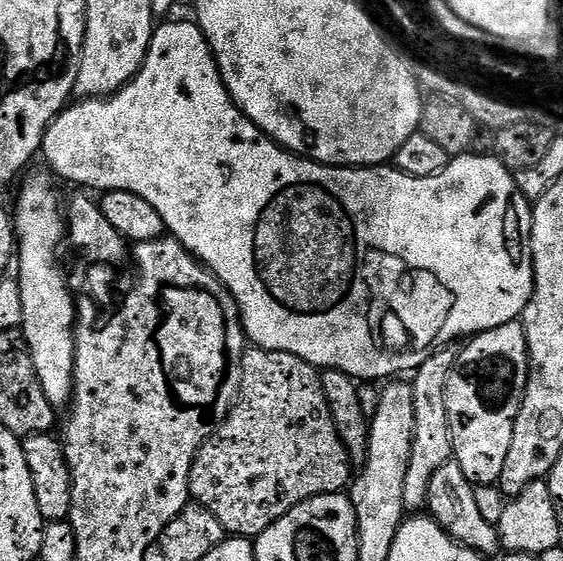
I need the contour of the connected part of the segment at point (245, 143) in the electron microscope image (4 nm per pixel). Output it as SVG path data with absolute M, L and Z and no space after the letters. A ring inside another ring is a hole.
M193 20L169 21L155 28L140 71L124 88L109 97L82 99L77 102L79 105L67 104L48 126L40 157L50 164L49 172L55 178L63 177L74 185L87 185L97 191L132 191L132 195L140 195L160 215L165 232L201 261L217 277L223 290L230 292L242 316L242 329L257 348L296 355L319 371L339 369L355 379L394 379L397 373L409 374L420 368L439 349L453 346L457 337L469 339L521 318L534 290L534 260L527 244L532 205L519 191L514 174L497 157L477 157L477 152L471 151L453 158L440 175L428 179L410 177L393 167L335 167L299 157L261 133L239 111L224 87L210 44L197 24Z

